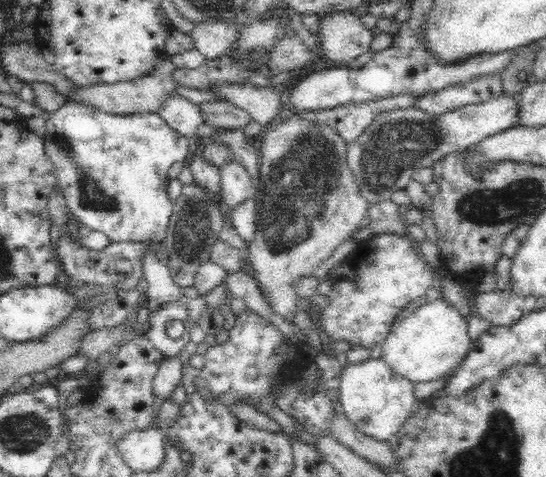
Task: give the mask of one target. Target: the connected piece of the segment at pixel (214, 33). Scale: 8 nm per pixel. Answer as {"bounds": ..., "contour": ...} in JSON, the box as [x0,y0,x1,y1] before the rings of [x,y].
{"bounds":[189,19,239,59],"contour":[[[212,19],[206,23],[195,23],[189,34],[198,52],[201,52],[206,59],[214,59],[226,52],[235,42],[239,32],[237,27],[237,21],[228,23]]]}

